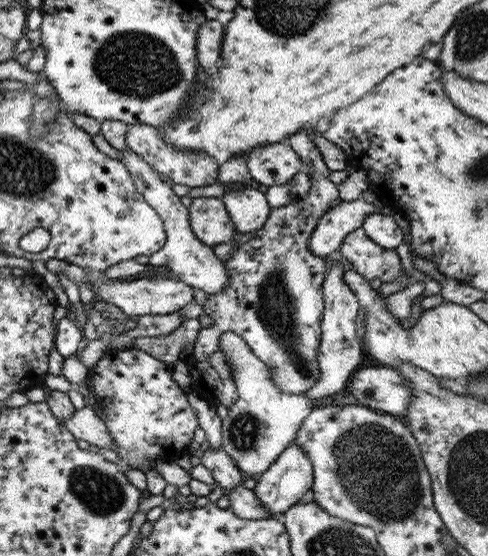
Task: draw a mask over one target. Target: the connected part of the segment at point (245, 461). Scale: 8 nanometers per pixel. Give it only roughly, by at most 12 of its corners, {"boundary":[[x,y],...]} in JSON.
{"boundary":[[221,332],[237,398],[222,452],[261,475],[315,403],[279,392],[237,334]]}

